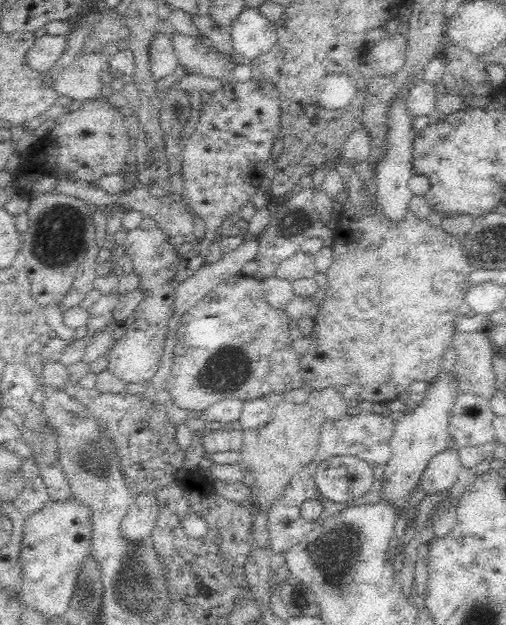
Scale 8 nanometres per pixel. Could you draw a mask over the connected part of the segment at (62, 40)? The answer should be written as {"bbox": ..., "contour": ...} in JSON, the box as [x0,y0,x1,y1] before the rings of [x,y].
{"bbox":[25,34,66,72],"contour":[[[46,34],[35,38],[25,54],[26,64],[35,71],[46,72],[59,59],[66,46],[66,36]]]}

